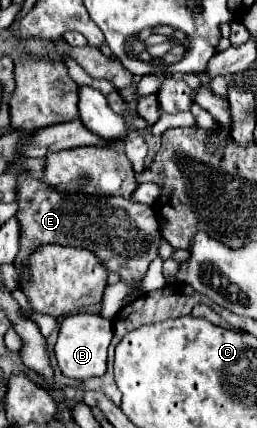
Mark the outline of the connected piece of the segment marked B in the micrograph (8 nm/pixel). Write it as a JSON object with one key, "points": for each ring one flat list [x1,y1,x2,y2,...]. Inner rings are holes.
{"points":[[69,314,61,322,59,338,55,344,55,358,57,366,63,376,71,380,87,380,93,376,103,376,107,370,107,348,113,338,113,322,105,320,103,316,97,314]]}

